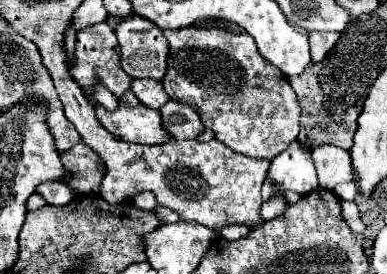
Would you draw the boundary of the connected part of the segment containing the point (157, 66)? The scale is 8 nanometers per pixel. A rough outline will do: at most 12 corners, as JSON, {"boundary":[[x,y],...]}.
{"boundary":[[142,16],[116,28],[122,68],[134,78],[160,80],[168,42]]}

